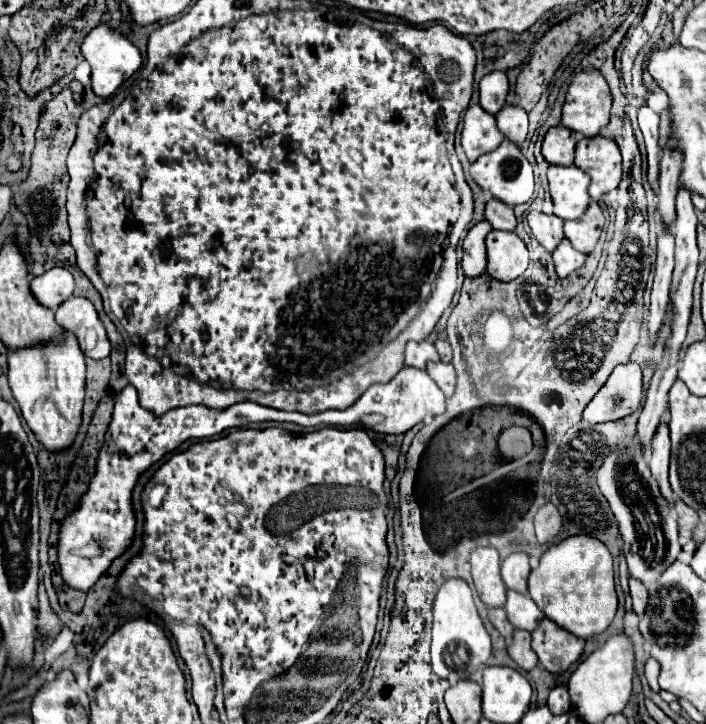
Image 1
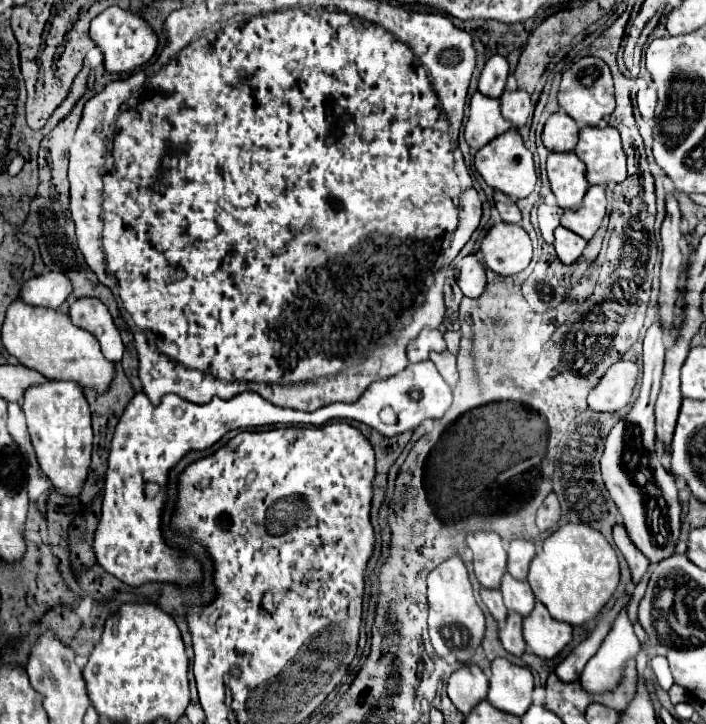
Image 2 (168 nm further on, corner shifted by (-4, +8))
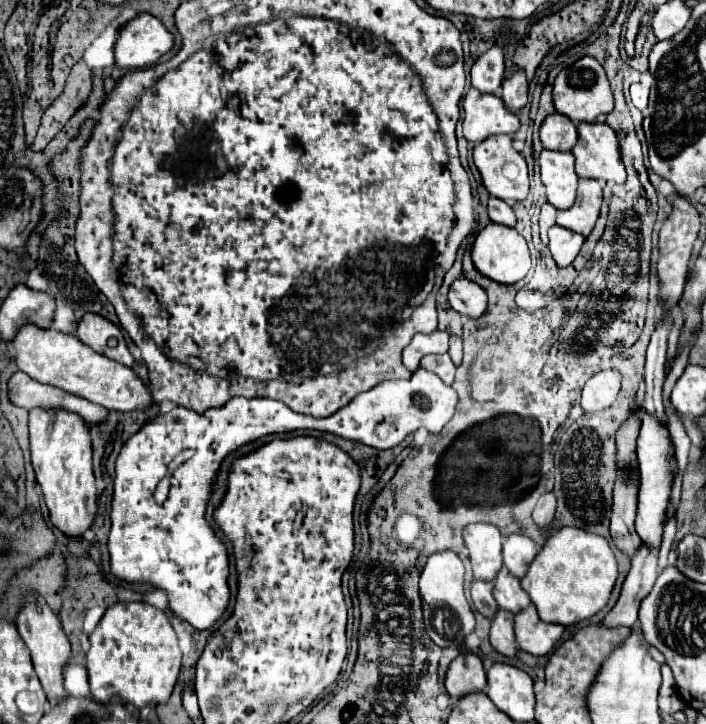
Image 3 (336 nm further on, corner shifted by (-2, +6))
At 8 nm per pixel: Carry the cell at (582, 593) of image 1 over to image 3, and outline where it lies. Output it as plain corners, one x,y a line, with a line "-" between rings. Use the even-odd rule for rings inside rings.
562,527
534,557
528,573
522,577
522,589
530,595
542,621
574,625
596,615
608,603
616,577
618,565
604,537
576,527

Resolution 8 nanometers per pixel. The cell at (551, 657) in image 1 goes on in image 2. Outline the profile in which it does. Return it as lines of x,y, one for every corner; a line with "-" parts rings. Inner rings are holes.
536,603
532,613
522,621
522,635
528,649
542,657
554,659
572,639
572,625
550,617
542,603

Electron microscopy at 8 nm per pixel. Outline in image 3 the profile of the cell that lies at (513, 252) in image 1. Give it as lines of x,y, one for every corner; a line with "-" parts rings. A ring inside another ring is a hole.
490,223
478,233
472,247
472,261
474,261
474,267
484,277
490,277
492,281
498,281
504,285
514,285
522,281
530,269
530,253
528,253
526,239
516,229
510,229
506,225
494,225
494,223

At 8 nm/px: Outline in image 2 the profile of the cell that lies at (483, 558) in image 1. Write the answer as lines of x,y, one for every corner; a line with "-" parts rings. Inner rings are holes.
472,531
466,537
474,553
474,573
482,587
498,589
506,573
506,549
501,536
494,531

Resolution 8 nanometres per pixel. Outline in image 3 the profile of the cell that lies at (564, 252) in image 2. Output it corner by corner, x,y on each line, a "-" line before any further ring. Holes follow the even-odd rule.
554,225
548,231
548,237
550,237
548,247
550,247
550,253
558,267
568,267
576,259
576,255
580,253
580,249
584,245
582,235
568,231
564,227
558,227
558,225

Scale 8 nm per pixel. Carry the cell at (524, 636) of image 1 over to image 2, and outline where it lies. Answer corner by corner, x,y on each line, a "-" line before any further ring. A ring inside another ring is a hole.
512,611
508,613
506,625
504,625
504,629
500,629
498,637
500,637
502,647
508,653
512,653
516,657
520,657
524,653
526,641
522,639
522,617
520,617
520,613
512,613

